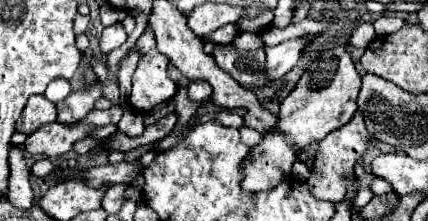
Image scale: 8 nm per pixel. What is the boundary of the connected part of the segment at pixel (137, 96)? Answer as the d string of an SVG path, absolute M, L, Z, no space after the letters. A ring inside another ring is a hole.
M145 30L135 48L141 52L141 60L133 72L133 90L129 104L135 112L151 112L155 106L171 100L177 94L177 84L169 78L169 60L155 46L155 34Z

